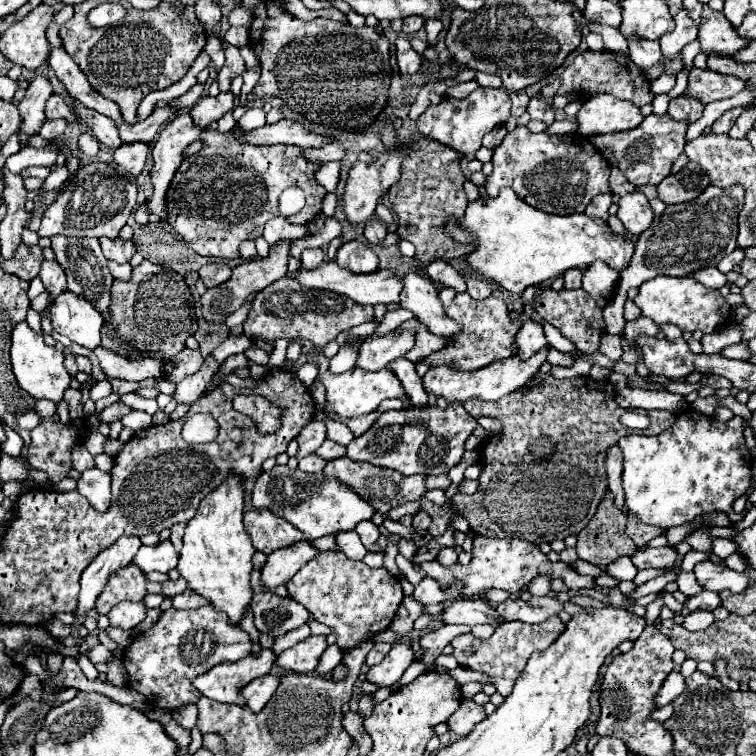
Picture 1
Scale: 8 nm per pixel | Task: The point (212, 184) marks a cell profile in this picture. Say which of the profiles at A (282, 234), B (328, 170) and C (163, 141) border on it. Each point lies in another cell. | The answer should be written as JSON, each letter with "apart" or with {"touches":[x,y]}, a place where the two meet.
{"A":{"touches":[267,221]},"B":{"touches":[317,180]},"C":{"touches":[167,189]}}

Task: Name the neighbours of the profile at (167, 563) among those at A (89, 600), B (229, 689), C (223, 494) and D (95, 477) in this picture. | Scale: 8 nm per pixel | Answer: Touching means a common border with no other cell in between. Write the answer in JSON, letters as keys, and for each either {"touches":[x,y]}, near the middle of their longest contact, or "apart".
{"A":{"touches":[135,553]},"B":"apart","C":{"touches":[178,559]},"D":"apart"}

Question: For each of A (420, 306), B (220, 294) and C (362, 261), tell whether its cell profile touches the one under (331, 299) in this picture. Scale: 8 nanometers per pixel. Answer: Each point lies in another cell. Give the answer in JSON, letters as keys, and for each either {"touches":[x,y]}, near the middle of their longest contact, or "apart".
{"A":"apart","B":{"touches":[271,283]},"C":"apart"}

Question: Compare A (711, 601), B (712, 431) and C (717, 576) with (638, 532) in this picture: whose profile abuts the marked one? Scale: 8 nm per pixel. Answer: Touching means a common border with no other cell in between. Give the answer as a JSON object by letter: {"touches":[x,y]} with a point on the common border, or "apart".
{"A":"apart","B":{"touches":[644,522]},"C":"apart"}

